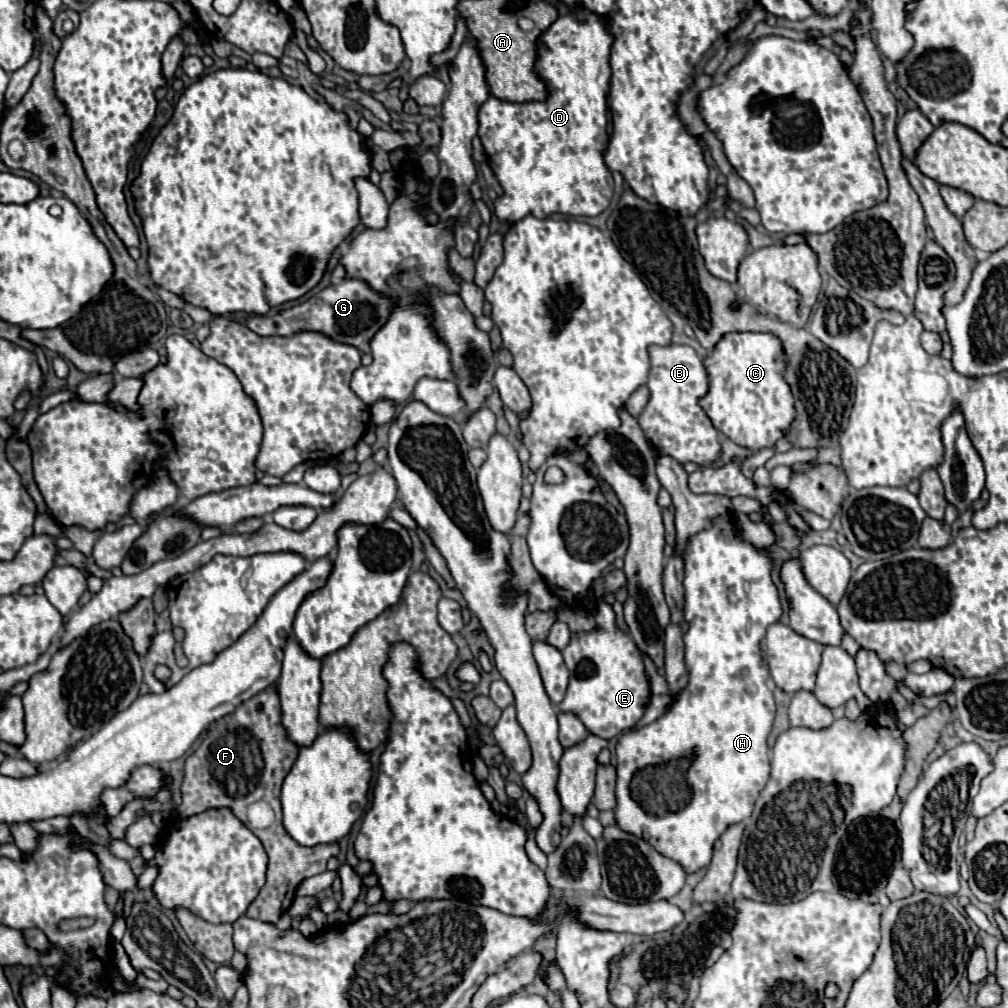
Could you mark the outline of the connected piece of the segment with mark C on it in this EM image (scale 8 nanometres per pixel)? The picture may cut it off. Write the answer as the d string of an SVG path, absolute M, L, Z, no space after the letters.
M726 333L704 359L704 367L708 373L708 393L700 399L700 407L712 425L750 451L774 447L796 417L794 395L784 381L788 357L782 341L774 333Z

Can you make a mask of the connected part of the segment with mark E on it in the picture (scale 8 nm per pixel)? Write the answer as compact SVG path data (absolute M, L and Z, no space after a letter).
M596 601L596 627L592 631L572 633L570 643L562 649L570 669L570 685L558 711L574 711L586 729L602 739L612 739L626 729L632 729L644 715L650 701L650 683L644 673L644 663L632 637L616 625L616 613L610 603Z

